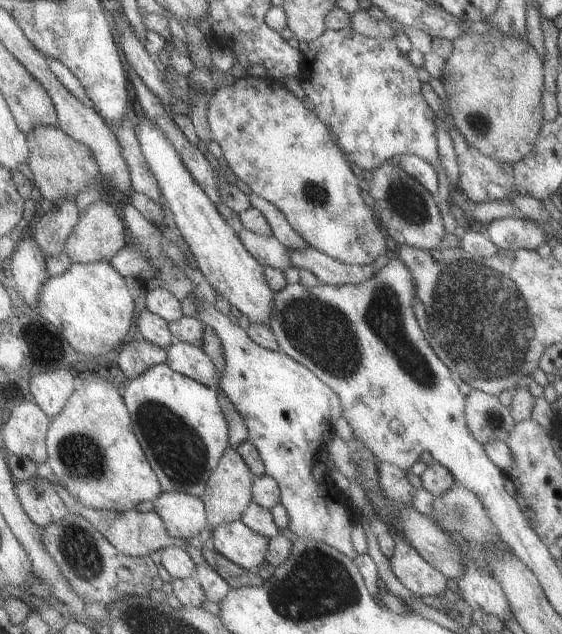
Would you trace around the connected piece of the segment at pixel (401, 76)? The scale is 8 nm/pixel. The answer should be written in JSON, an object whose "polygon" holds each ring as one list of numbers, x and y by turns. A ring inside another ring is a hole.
{"polygon":[[326,29,323,34,309,42,307,54,303,55,302,68,298,80,311,100,320,122,335,136,337,147,359,168,371,171,385,164,387,160,403,155,419,156,439,171,440,158,435,140,435,112,423,98,423,84,419,80,415,66,407,55,402,54,395,41,365,37,355,30]]}

